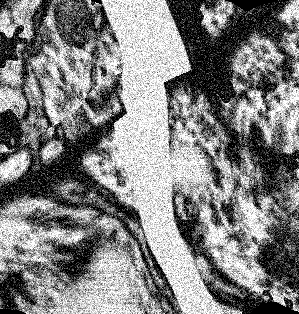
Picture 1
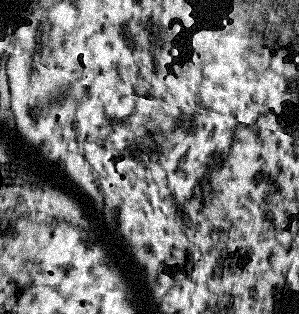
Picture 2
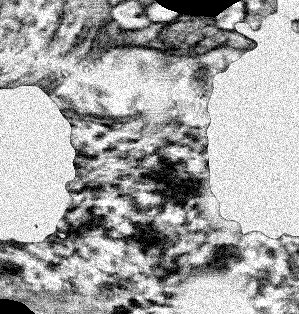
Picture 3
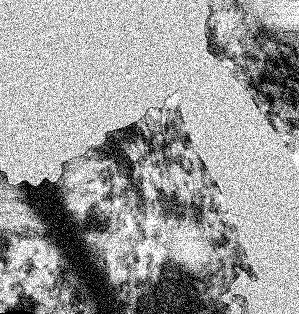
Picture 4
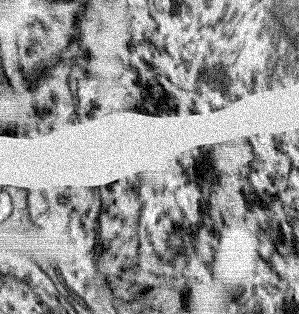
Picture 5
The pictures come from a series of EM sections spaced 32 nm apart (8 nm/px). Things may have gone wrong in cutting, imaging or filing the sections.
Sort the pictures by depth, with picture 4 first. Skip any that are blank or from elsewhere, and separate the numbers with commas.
4, 1, 3, 5, 2

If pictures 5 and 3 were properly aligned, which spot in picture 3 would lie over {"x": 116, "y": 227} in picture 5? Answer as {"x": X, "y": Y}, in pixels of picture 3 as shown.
{"x": 130, "y": 135}

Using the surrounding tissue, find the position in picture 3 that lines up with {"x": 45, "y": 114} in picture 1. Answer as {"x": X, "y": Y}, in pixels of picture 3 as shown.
{"x": 220, "y": 44}

